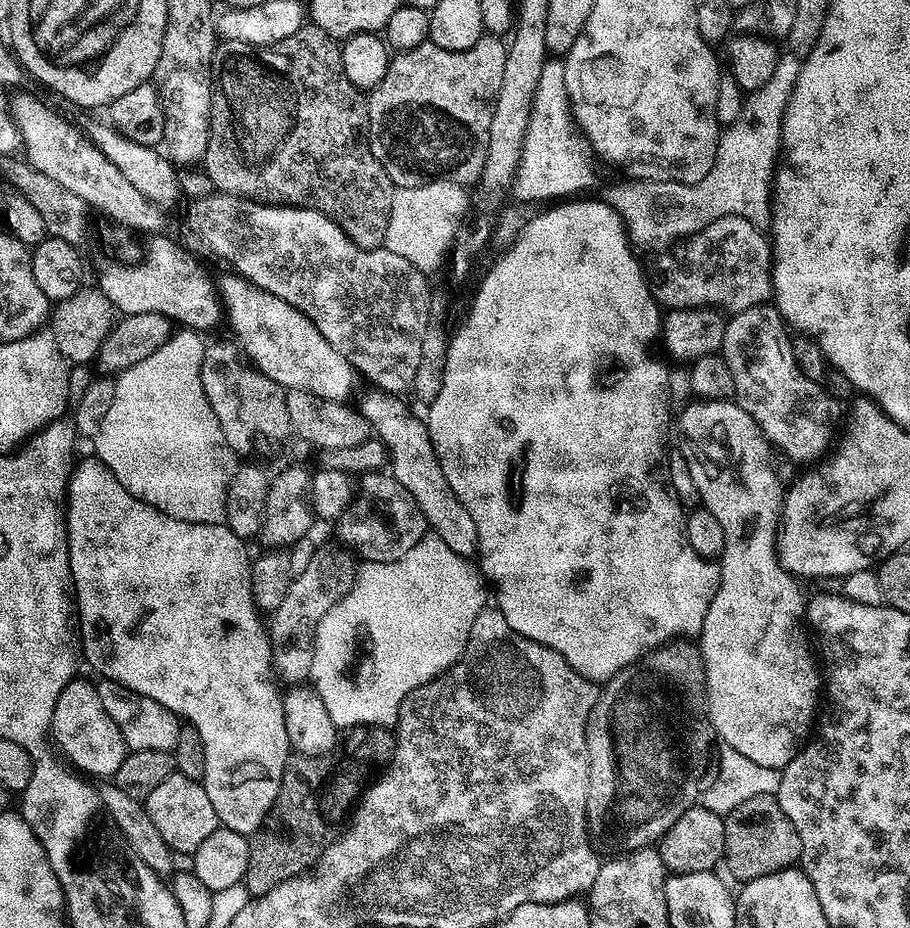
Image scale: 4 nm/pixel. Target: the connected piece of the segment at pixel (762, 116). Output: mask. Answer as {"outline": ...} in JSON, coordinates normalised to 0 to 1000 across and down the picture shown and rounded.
{"outline":[[[862,58],[854,64],[851,80],[836,95],[821,100],[813,122],[804,134],[799,135],[791,143],[789,162],[785,170],[785,179],[776,192],[762,198],[752,198],[747,194],[701,194],[698,192],[682,193],[682,198],[673,198],[665,205],[662,216],[675,225],[686,241],[686,249],[696,264],[731,263],[737,264],[748,256],[755,256],[767,248],[775,246],[795,233],[814,233],[827,239],[843,238],[846,233],[846,197],[855,176],[857,157],[857,133],[862,129],[862,119],[866,113],[870,93],[879,79],[881,65],[878,60]]]}

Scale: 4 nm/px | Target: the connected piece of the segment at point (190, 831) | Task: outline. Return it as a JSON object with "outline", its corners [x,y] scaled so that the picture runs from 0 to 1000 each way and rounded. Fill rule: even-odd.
{"outline":[[[196,831],[189,832],[182,843],[171,848],[162,862],[157,863],[157,869],[165,877],[165,886],[169,886],[174,899],[178,899],[185,913],[193,920],[212,920],[237,892],[243,891],[240,877],[231,864],[231,856],[226,856],[223,844],[202,837]]]}

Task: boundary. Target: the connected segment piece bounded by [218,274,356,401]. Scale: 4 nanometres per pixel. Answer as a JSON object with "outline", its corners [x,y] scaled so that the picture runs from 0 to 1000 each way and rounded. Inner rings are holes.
{"outline":[[[249,296],[240,302],[240,318],[248,337],[248,349],[251,345],[252,351],[255,352],[254,361],[277,395],[305,412],[314,420],[336,420],[337,423],[348,425],[359,431],[379,432],[387,420],[389,407],[391,408],[390,398],[384,388],[354,363],[353,357],[331,335],[319,330],[319,325],[279,308],[267,297]]]}

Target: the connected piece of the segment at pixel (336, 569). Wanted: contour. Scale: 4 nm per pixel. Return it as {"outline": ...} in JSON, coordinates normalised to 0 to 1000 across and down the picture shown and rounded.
{"outline":[[[377,588],[368,589],[348,589],[336,614],[322,620],[314,644],[310,644],[310,653],[298,661],[292,680],[295,691],[299,693],[299,723],[309,738],[330,739],[342,730],[343,693],[349,670],[354,670],[357,662],[386,636],[391,626],[393,608],[388,596]]]}

